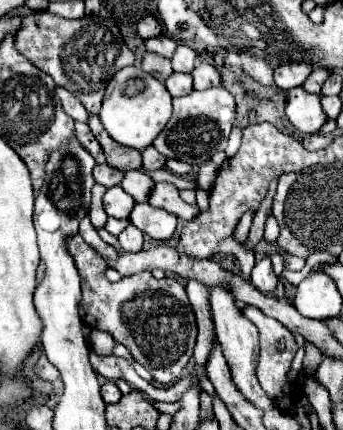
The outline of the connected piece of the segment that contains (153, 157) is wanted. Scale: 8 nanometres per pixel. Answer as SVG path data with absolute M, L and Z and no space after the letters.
M148 146L146 150L142 150L142 166L148 170L158 170L166 166L166 158L160 156L160 152L156 152L154 146Z

